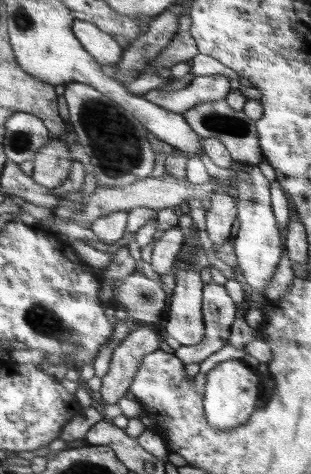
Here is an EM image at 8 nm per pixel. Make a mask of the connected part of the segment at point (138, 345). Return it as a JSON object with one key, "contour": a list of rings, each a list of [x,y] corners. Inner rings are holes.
{"contour":[[[149,325],[133,326],[132,332],[124,338],[124,342],[111,355],[106,376],[102,377],[100,393],[102,401],[96,404],[100,408],[104,405],[114,405],[125,397],[134,377],[136,377],[145,355],[160,349],[162,340]]]}

